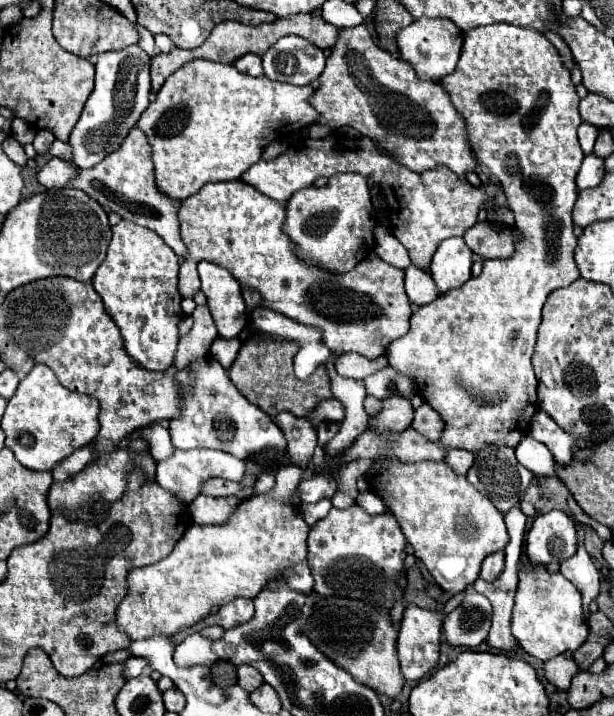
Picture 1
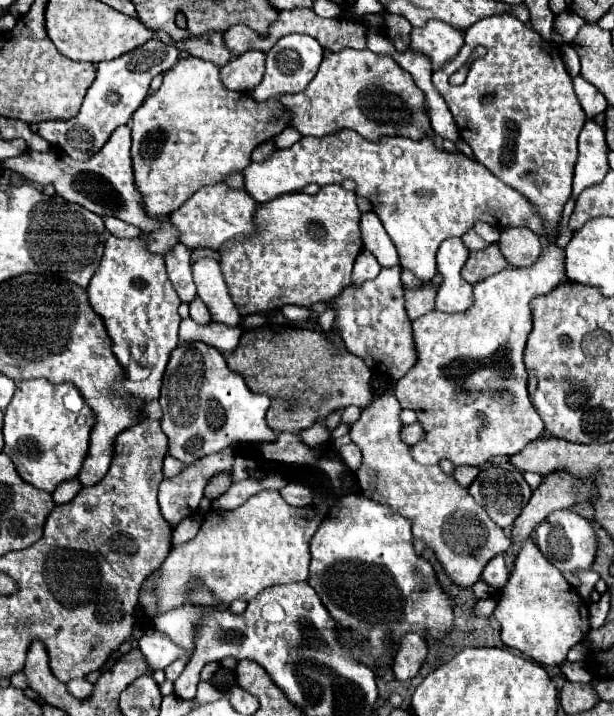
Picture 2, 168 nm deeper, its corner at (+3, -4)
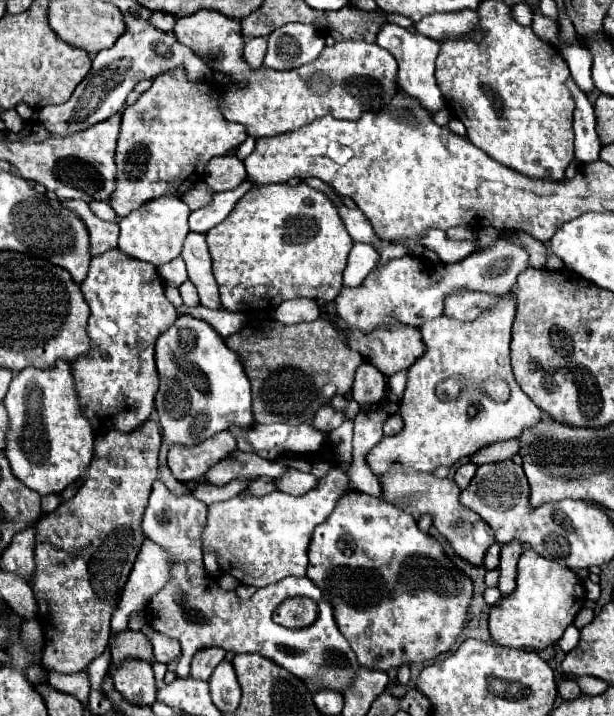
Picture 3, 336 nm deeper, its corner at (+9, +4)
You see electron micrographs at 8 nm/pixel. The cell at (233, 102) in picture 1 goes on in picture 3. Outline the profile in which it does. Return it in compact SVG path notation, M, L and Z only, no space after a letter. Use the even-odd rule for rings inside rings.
M177 66L173 70L159 74L153 80L153 86L147 92L143 92L135 104L125 108L121 134L117 140L117 154L115 154L117 188L109 200L119 218L131 214L145 202L155 200L159 196L181 196L185 190L189 190L191 184L203 178L211 158L223 156L245 142L247 138L245 126L227 122L223 118L221 100L223 100L223 90L219 86L207 82L191 82L187 78L185 68Z

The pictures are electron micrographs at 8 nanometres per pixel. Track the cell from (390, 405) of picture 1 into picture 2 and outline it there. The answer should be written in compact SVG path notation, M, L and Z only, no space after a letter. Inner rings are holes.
M383 394L363 410L361 418L351 428L349 436L363 452L363 464L357 470L361 492L379 504L387 504L391 512L413 520L413 536L435 550L449 578L459 586L473 586L481 578L487 562L503 554L511 546L511 540L453 476L445 474L439 466L421 466L413 462L409 446L399 438L403 426L399 412L401 404L397 398L393 394Z

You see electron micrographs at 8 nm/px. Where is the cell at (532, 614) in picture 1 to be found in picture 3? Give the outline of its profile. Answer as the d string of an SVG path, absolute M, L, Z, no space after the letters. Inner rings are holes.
M525 548L521 558L519 558L519 566L517 566L517 586L513 590L513 594L507 594L503 598L497 600L497 604L491 608L489 614L489 630L491 630L491 638L507 648L533 648L533 650L543 650L547 646L553 646L559 642L559 638L563 636L565 628L573 624L577 612L585 606L587 598L585 598L585 588L581 584L581 580L577 578L575 572L571 572L569 568L557 564L555 560L543 558L539 556L533 548Z

